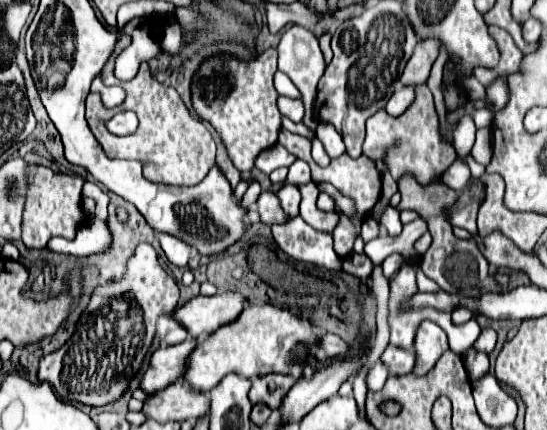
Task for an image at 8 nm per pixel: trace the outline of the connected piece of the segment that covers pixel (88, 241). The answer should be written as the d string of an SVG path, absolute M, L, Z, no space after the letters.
M85 181L82 194L91 196L95 201L94 216L82 224L82 229L78 229L76 239L72 241L62 237L50 239L48 241L50 251L76 255L76 257L90 257L90 255L106 253L110 249L111 234L105 222L108 216L109 197L92 181Z

